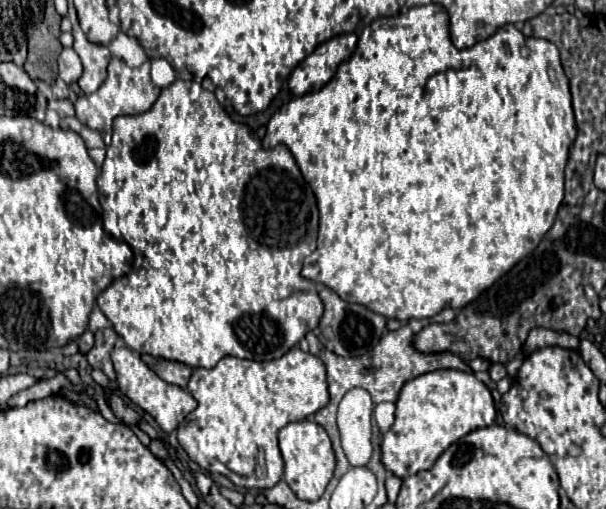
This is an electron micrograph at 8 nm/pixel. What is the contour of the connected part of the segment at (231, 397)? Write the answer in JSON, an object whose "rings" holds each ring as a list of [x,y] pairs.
{"rings":[[[293,347],[279,359],[261,363],[239,357],[223,357],[213,369],[195,369],[187,389],[199,405],[177,427],[177,439],[181,447],[203,471],[221,473],[237,487],[245,489],[269,489],[281,481],[283,457],[277,443],[279,431],[291,421],[311,417],[315,411],[329,403],[327,373],[323,361],[311,353],[301,351],[299,347]]]}

